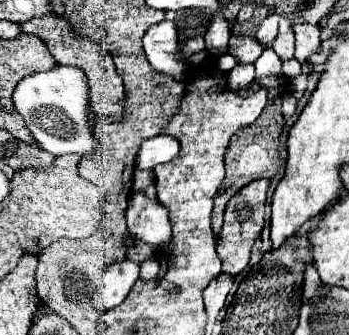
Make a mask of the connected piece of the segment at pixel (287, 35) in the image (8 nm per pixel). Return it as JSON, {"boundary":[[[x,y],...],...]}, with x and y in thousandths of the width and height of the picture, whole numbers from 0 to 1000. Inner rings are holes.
{"boundary":[[[814,51],[802,57],[802,93],[797,93],[797,110],[791,110],[791,128],[779,146],[791,152],[791,164],[808,182],[842,170],[842,93],[837,93],[837,75],[825,63],[814,63]]]}

